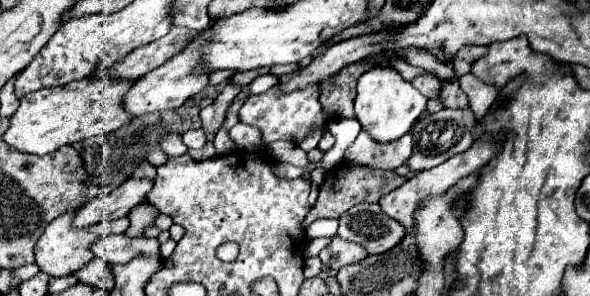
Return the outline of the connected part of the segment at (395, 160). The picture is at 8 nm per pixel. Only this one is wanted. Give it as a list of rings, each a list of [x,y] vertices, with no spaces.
[[[365,131],[349,145],[343,159],[351,165],[365,165],[373,169],[397,169],[411,155],[411,131],[393,143],[375,143]]]

